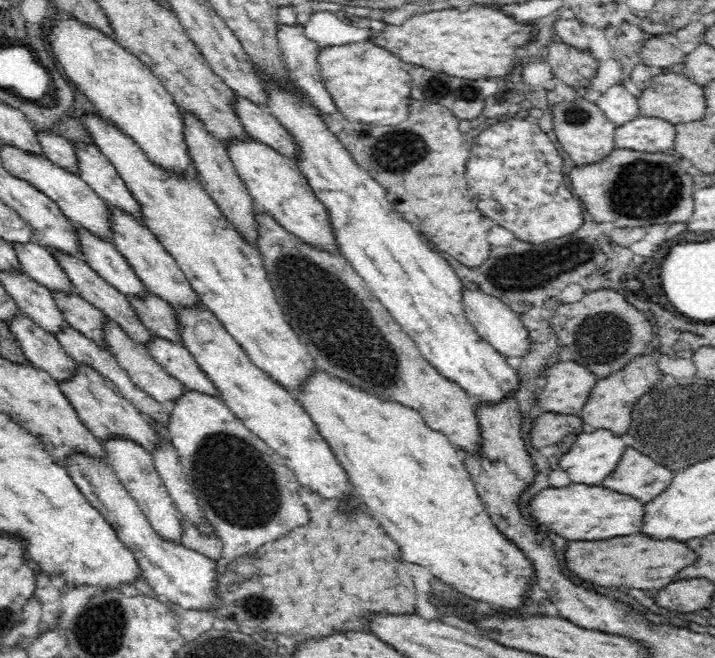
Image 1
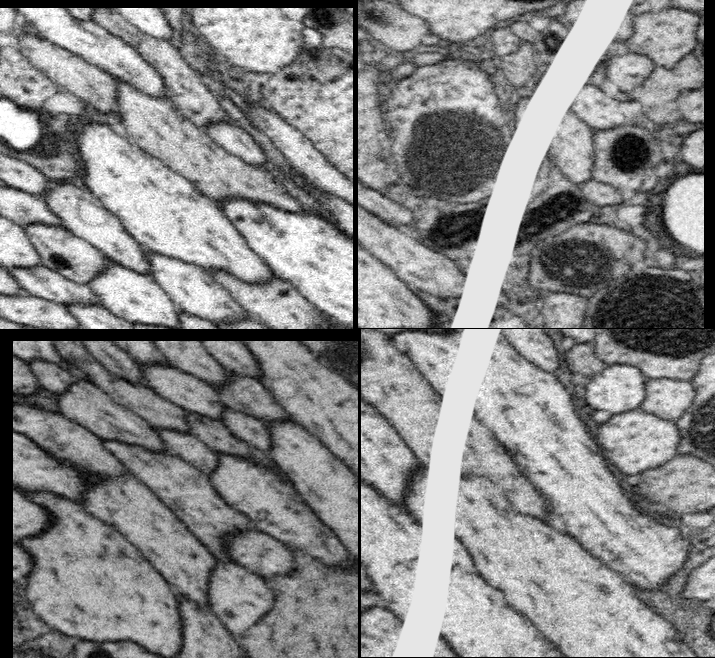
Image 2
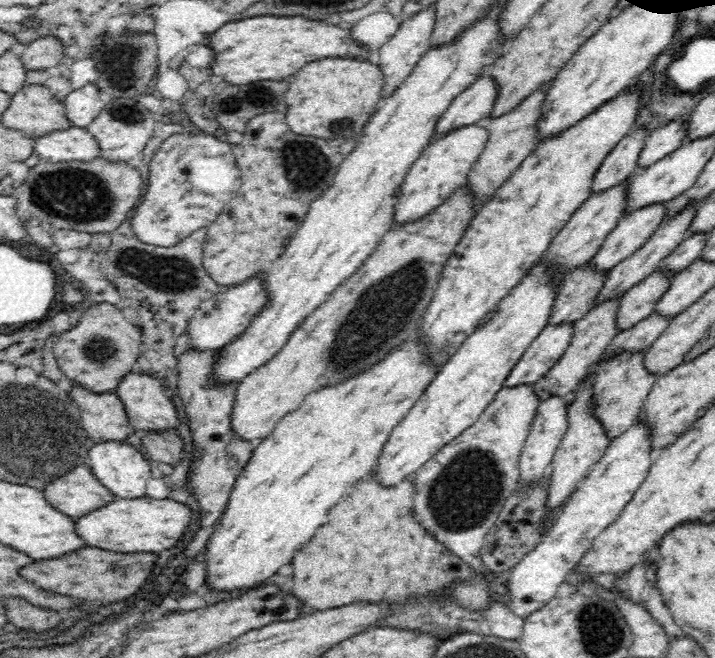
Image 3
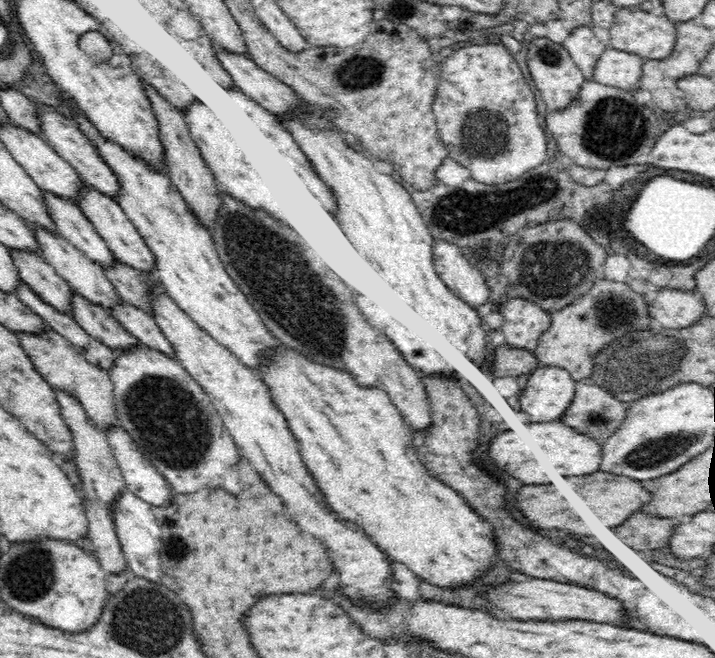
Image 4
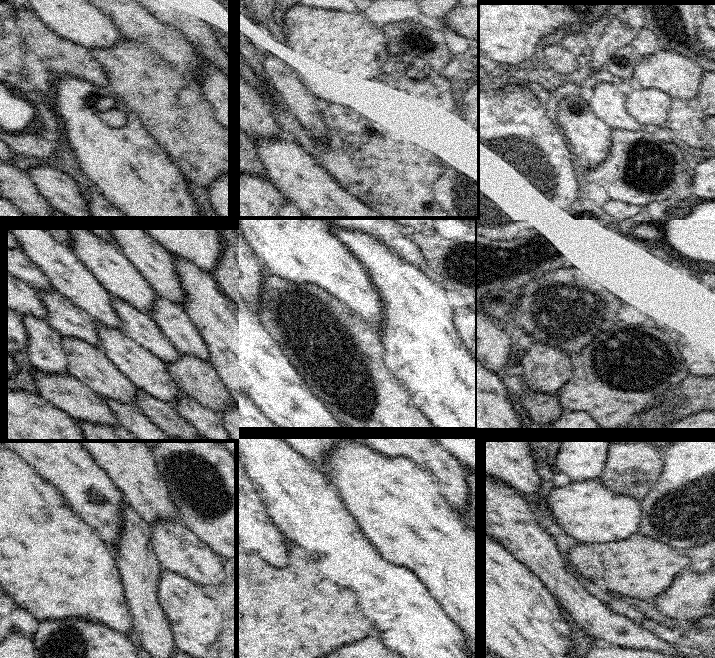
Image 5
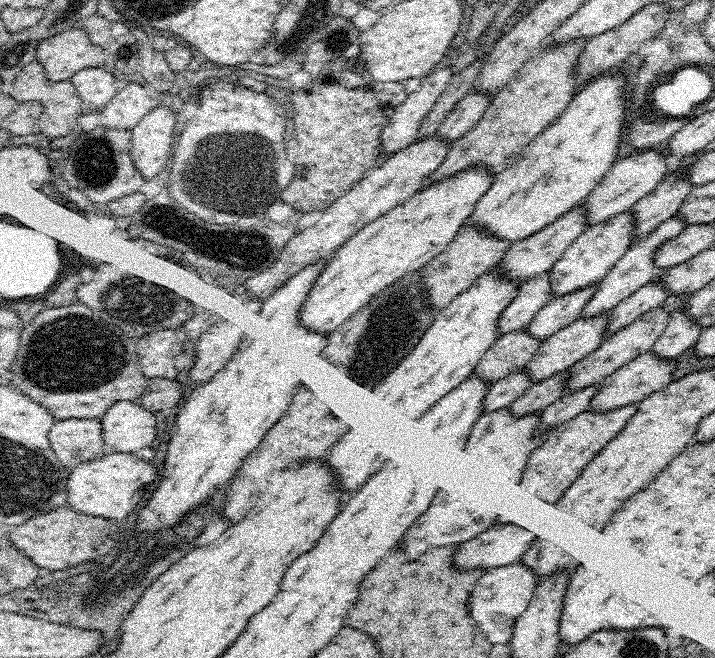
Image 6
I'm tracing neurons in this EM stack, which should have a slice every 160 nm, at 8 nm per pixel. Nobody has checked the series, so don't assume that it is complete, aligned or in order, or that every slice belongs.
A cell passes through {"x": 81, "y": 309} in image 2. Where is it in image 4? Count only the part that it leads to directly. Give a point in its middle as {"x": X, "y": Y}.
{"x": 8, "y": 181}

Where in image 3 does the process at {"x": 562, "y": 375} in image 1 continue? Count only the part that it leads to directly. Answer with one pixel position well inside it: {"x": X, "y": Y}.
{"x": 148, "y": 407}

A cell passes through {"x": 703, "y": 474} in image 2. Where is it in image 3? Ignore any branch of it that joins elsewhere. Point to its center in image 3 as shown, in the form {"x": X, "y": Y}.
{"x": 87, "y": 573}

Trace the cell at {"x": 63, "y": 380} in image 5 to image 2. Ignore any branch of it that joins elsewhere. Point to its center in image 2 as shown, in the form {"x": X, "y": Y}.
{"x": 86, "y": 404}

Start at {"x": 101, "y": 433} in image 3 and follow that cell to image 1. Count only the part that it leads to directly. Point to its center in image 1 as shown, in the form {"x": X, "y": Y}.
{"x": 610, "y": 404}

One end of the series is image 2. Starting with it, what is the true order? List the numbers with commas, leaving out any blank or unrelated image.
2, 6, 5, 4, 1, 3

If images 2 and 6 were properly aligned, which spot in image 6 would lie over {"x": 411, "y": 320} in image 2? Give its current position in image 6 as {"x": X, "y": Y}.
{"x": 300, "y": 327}

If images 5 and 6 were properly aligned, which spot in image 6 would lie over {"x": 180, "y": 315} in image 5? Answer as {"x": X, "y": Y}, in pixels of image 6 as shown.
{"x": 538, "y": 275}

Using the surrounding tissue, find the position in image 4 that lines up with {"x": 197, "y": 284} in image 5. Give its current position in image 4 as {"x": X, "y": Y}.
{"x": 152, "y": 204}

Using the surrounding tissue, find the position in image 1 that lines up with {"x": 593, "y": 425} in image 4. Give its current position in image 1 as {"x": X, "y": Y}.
{"x": 637, "y": 474}

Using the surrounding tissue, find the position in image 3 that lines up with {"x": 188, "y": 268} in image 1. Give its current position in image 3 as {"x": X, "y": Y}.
{"x": 526, "y": 268}

